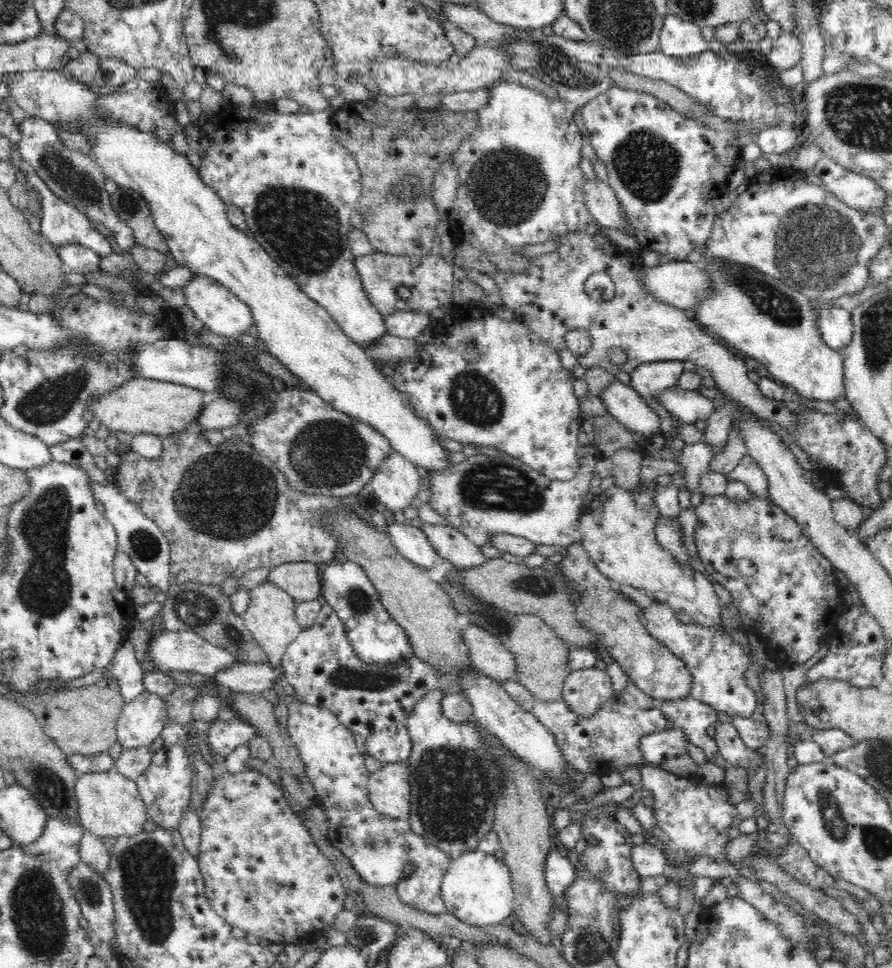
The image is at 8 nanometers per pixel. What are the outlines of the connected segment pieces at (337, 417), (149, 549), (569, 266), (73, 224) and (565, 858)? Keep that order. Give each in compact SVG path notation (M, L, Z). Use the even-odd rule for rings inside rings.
M300 386L279 389L272 412L248 426L246 439L286 475L290 488L334 498L358 495L392 452L390 441L372 425L322 403L315 391Z
M91 482L91 489L97 502L105 506L103 515L114 527L118 539L118 547L122 549L136 566L137 572L144 575L155 591L167 592L170 581L170 547L164 533L151 518L141 513L141 510L130 502L118 487L110 483Z
M570 231L560 236L561 245L551 253L543 254L530 260L530 266L522 270L520 274L513 272L496 272L494 278L499 287L502 304L505 310L510 310L524 323L532 332L535 332L548 346L558 351L567 348L565 334L572 329L584 330L590 333L592 344L586 354L578 354L577 360L585 369L601 367L610 372L614 377L627 378L642 364L662 361L685 361L689 360L697 367L705 369L715 380L716 387L730 399L736 400L738 404L751 410L760 419L776 422L780 428L790 431L796 426L798 413L790 411L782 401L770 400L764 396L759 386L750 381L744 358L732 348L722 345L720 341L714 341L713 335L707 334L703 327L690 319L684 310L664 304L656 300L641 284L643 270L648 267L640 259L642 250L622 249L612 244L608 238L601 233L590 236L585 232ZM596 272L607 273L615 284L614 297L611 300L597 302L584 291L584 282L590 274ZM610 348L622 349L627 354L626 363L623 366L611 366L608 350Z
M26 168L25 170L25 183L39 194L42 207L42 226L40 226L40 229L42 236L46 237L48 242L52 243L55 247L64 246L64 244L70 243L81 244L82 246L96 251L100 258L109 255L112 252L112 248L110 247L107 238L102 236L96 228L92 228L92 224L86 215L75 206L58 198L56 194L46 186L46 183L29 168Z
M551 849L545 862L545 881L554 897L574 882L576 873L573 858L559 850Z

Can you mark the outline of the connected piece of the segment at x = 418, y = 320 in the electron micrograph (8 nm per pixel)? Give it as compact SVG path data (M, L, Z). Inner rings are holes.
M394 311L384 317L387 334L414 339L421 330L433 323L428 315L416 311Z

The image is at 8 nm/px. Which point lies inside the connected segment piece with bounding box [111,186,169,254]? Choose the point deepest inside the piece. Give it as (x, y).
(130, 206)

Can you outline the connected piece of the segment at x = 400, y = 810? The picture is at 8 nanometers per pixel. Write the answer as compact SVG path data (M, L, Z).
M409 762L383 765L370 773L368 790L373 807L390 818L409 818L411 807Z

